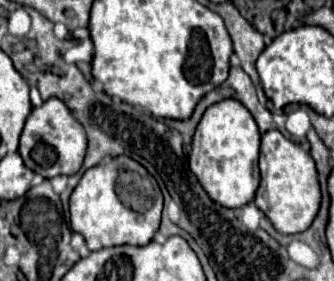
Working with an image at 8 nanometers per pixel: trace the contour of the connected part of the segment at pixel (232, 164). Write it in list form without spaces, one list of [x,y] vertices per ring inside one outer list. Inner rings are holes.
[[[226,98],[212,104],[200,118],[194,132],[188,166],[216,204],[240,208],[254,200],[254,192],[260,182],[258,150],[260,132],[248,108],[242,108],[242,104],[234,98]]]

